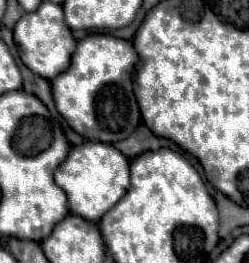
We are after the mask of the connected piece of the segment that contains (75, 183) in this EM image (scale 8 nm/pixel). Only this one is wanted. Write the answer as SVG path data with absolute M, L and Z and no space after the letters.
M84 141L78 147L72 147L68 159L56 169L56 185L60 185L68 195L68 207L72 213L98 223L102 215L114 207L130 187L128 159L112 145L100 141Z

